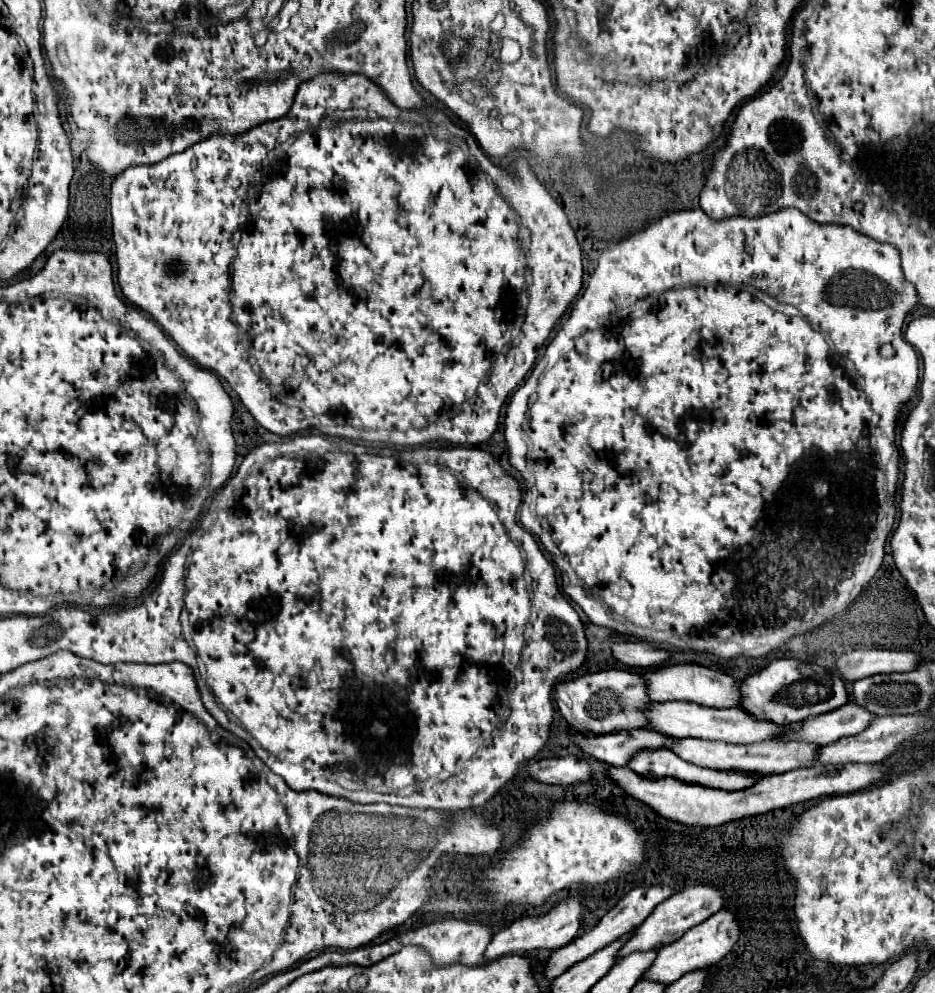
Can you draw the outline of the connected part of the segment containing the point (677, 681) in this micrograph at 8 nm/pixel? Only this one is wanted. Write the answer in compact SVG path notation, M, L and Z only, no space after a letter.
M698 664L666 666L656 672L646 672L644 680L648 682L648 696L654 702L686 700L686 702L696 702L700 706L712 706L712 708L732 708L732 706L740 706L742 702L742 682L734 680L730 674L710 670Z

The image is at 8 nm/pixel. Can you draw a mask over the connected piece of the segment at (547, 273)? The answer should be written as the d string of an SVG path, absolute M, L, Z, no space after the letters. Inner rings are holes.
M320 74L298 88L294 106L284 118L276 122L260 124L242 136L206 138L194 144L192 148L184 150L182 154L168 156L160 164L130 166L112 182L112 196L110 196L114 244L116 244L116 258L118 258L118 284L122 288L122 294L140 310L150 314L170 334L170 338L184 350L184 354L192 358L196 364L204 366L204 354L208 354L208 370L220 374L230 384L230 388L240 396L242 404L256 418L256 422L270 432L284 436L284 434L312 429L324 435L353 441L361 441L361 439L367 442L379 441L385 445L403 448L426 444L430 440L444 440L450 444L470 444L470 446L486 442L492 436L492 432L498 428L500 410L506 404L508 396L524 380L528 370L533 368L538 356L538 348L546 342L554 324L560 320L560 316L566 312L570 302L582 289L582 250L576 242L574 230L570 228L562 208L552 200L552 196L544 190L544 186L538 180L536 180L536 188L532 188L532 172L520 170L520 158L516 160L516 168L518 172L528 172L526 184L504 176L494 166L488 168L488 172L484 174L478 168L478 160L474 156L470 156L462 146L456 146L446 142L444 138L438 138L436 132L450 132L454 138L468 138L468 146L476 144L470 132L456 126L442 112L432 110L428 116L424 116L416 112L396 110L396 106L392 106L392 102L384 98L382 90L378 86L374 88L374 82L368 82L368 78L360 74L352 74L352 76ZM358 102L360 102L360 108L368 112L376 112L378 118L354 120L348 124L330 124L340 120L340 112L356 110ZM297 134L300 136L294 138L290 148L286 150L284 164L280 164L280 168L274 174L270 174L256 186L254 198L250 200L250 208L247 209L244 194L246 194L246 188L250 186L252 174L261 170L262 160L268 156L274 144ZM388 140L408 140L408 158L404 154L404 142L390 144ZM516 217L518 217L518 224L520 218L520 224L522 224L522 226L519 224L520 228L530 228L532 232L532 244L523 252L518 244ZM524 253L528 268L532 272L532 284L528 286L528 310L524 314L520 338L513 341L504 364L496 364L496 368L492 368L488 384L480 384L482 376L490 370L490 362L510 342L510 332L514 324L520 322L522 318L522 310L518 310L516 302L518 302L520 290L526 284Z

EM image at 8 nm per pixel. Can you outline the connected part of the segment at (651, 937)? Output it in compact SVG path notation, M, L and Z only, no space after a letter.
M688 886L684 888L682 892L670 896L666 902L658 904L656 910L648 916L648 920L644 920L636 930L634 930L634 936L626 942L624 950L620 950L618 958L630 954L630 952L642 952L642 950L650 950L654 946L660 946L660 944L670 944L674 942L676 938L680 938L686 930L690 930L692 926L704 922L706 918L710 918L712 914L716 914L720 908L724 906L724 896L718 888L712 888L712 886Z

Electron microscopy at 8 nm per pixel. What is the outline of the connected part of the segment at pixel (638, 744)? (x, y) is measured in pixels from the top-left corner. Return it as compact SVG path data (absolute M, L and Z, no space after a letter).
M632 730L632 734L604 734L604 738L584 738L582 734L572 732L576 744L584 754L594 756L610 766L628 766L628 762L642 750L660 750L666 748L668 742L678 742L668 734L660 734L656 730Z

